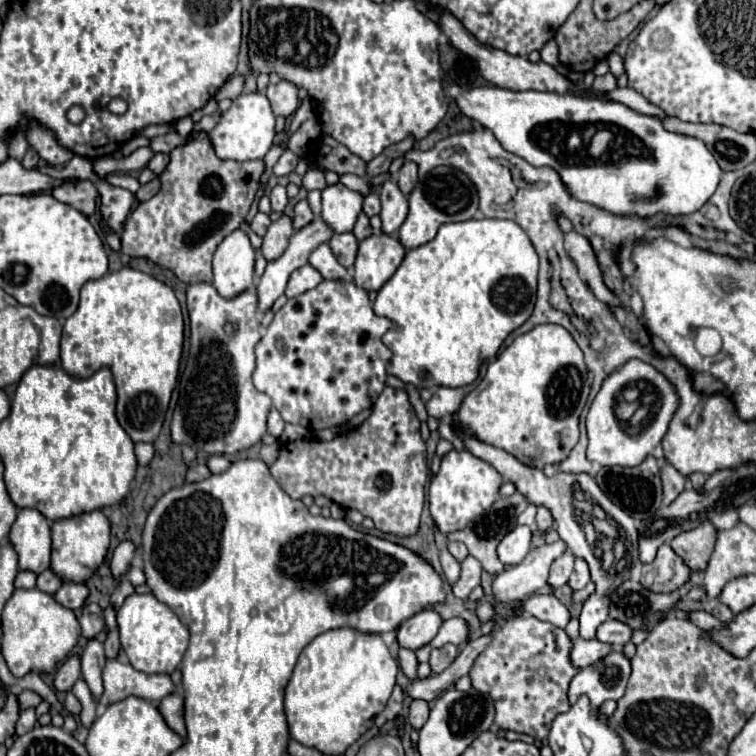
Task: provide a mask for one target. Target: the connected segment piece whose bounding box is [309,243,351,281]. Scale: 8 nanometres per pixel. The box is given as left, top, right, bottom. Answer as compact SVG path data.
M321 243L309 257L309 263L323 275L323 279L347 279L351 281L351 275L347 273L345 267L341 267L331 253L327 243Z

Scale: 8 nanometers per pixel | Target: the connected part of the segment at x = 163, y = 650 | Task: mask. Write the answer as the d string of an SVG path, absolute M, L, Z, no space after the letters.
M133 593L125 599L121 609L117 611L117 621L119 621L119 635L121 635L121 647L129 659L129 663L143 673L173 673L181 659L183 653L189 645L189 629L179 621L179 617L161 601L155 599L155 595L139 595Z

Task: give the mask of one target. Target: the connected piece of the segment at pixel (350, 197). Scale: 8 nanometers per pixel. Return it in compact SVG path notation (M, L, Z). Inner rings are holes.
M341 183L329 185L321 193L323 199L323 221L335 231L335 233L345 233L351 231L357 215L361 213L361 193L347 189Z

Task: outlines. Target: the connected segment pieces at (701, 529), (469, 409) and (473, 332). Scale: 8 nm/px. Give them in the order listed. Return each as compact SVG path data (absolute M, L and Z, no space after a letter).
M707 521L693 531L677 535L669 545L683 559L683 563L687 563L687 567L691 567L691 571L695 573L707 569L711 551L715 549L715 537L717 531L711 525L711 521Z
M537 325L531 331L519 335L509 347L505 347L495 361L489 363L485 377L457 409L457 423L467 427L475 439L499 447L509 455L515 455L523 465L543 467L547 463L563 461L579 439L579 415L587 403L589 383L583 353L561 325Z
M469 219L469 221L461 221L461 223L445 223L441 225L441 229L437 231L437 237L421 247L409 249L405 253L403 263L399 265L399 269L393 273L393 277L379 289L377 299L373 303L373 309L377 315L383 315L387 319L393 321L393 327L383 335L383 343L391 349L393 357L387 365L387 373L401 379L407 385L413 387L437 387L437 385L445 385L445 387L463 387L469 385L477 379L479 375L479 367L485 359L495 357L499 347L503 345L503 341L507 339L507 335L511 331L515 331L519 325L523 325L529 315L533 313L533 305L535 305L535 291L537 291L537 269L539 269L539 257L535 247L531 245L527 233L513 221L507 219Z

